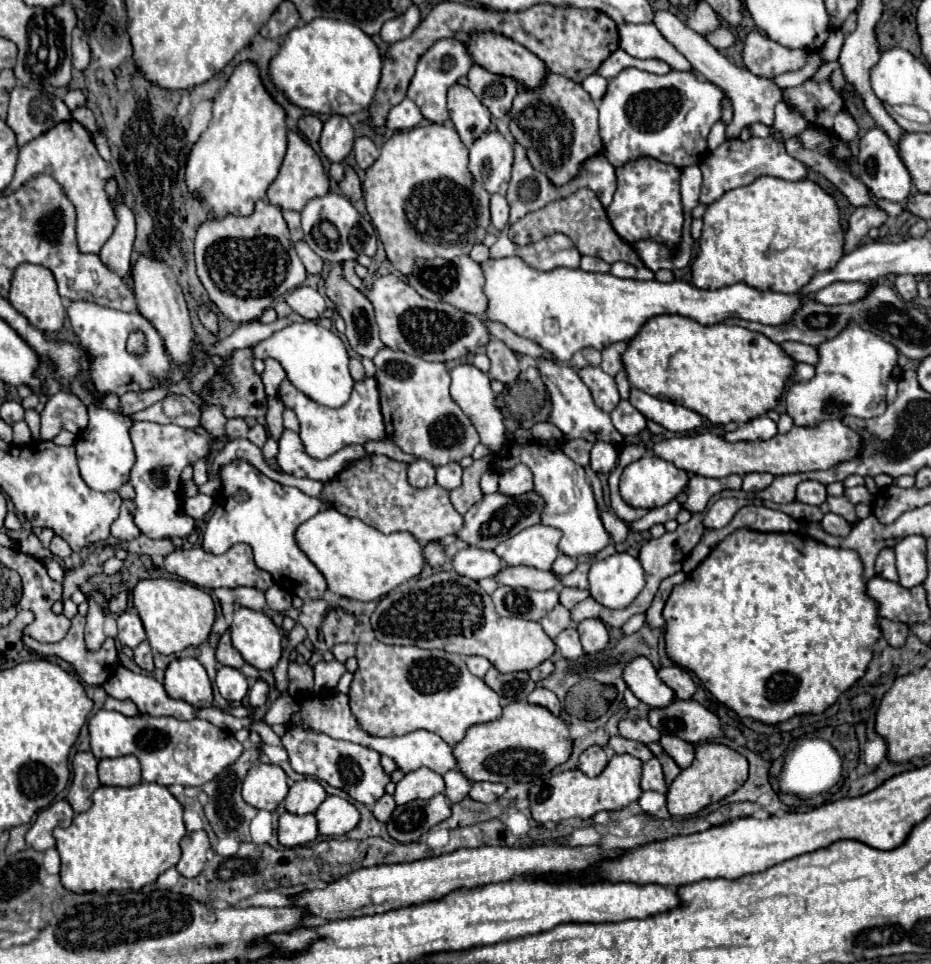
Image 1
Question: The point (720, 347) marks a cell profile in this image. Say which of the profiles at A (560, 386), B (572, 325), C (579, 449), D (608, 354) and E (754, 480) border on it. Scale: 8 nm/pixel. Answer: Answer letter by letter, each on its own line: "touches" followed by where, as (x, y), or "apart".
A: apart
B: touches (677, 315)
C: apart
D: touches (623, 354)
E: apart

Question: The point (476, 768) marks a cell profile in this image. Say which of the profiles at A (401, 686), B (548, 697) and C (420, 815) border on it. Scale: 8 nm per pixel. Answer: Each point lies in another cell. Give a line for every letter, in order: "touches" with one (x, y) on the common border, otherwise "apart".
A: touches (479, 723)
B: touches (544, 707)
C: apart

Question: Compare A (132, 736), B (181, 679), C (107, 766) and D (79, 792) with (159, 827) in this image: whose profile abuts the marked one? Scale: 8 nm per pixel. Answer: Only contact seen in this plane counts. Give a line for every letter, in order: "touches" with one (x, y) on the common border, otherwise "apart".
A: touches (155, 783)
B: apart
C: touches (121, 786)
D: touches (91, 802)

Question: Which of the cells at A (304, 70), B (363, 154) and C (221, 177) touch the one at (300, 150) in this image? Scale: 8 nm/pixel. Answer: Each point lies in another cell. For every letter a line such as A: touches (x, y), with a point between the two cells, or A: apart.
A: apart
B: apart
C: touches (281, 162)

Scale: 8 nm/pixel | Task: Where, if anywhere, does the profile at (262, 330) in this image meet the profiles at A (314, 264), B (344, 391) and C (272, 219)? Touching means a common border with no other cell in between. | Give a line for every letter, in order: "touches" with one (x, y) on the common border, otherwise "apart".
A: apart
B: touches (279, 330)
C: touches (250, 321)

